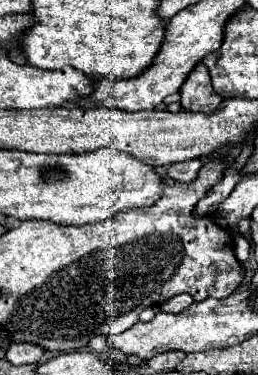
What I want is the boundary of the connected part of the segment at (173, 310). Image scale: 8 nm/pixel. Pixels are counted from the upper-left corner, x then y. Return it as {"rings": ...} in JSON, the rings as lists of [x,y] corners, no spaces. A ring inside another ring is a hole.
{"rings":[[[178,294],[178,296],[174,296],[172,300],[164,302],[164,304],[160,306],[160,310],[170,312],[170,314],[178,314],[178,312],[186,310],[192,302],[194,302],[194,300],[192,300],[192,296],[190,296],[190,294]]]}

